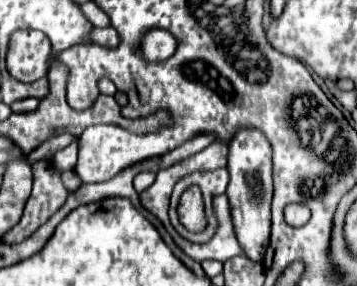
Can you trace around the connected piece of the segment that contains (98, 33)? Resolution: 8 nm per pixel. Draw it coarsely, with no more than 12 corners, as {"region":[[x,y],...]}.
{"region":[[93,27],[91,41],[103,47],[117,47],[113,27]]}

